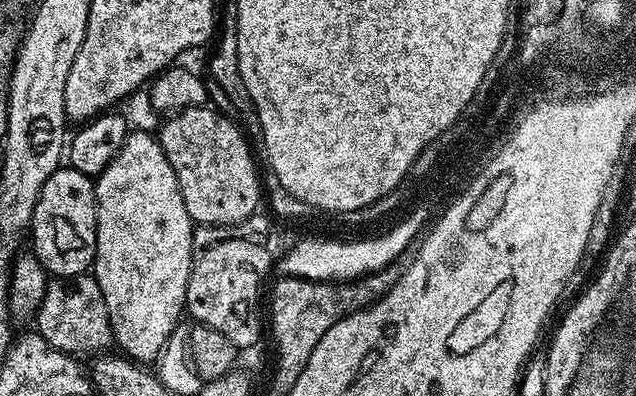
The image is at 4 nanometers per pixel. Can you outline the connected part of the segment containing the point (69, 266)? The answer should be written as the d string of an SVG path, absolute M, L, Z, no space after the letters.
M61 168L42 184L38 204L34 204L30 250L52 278L77 278L96 261L96 188L89 175Z

